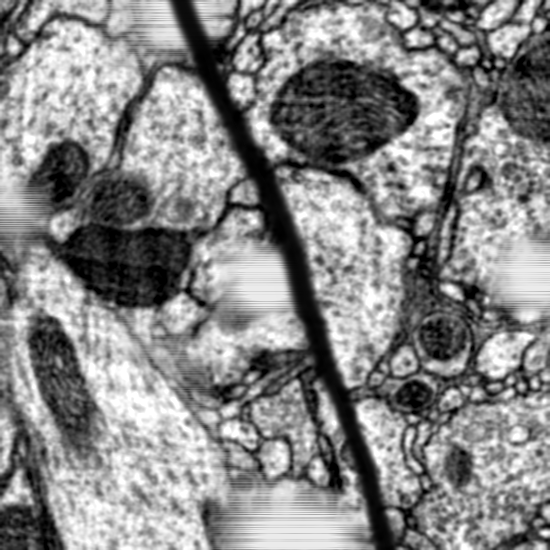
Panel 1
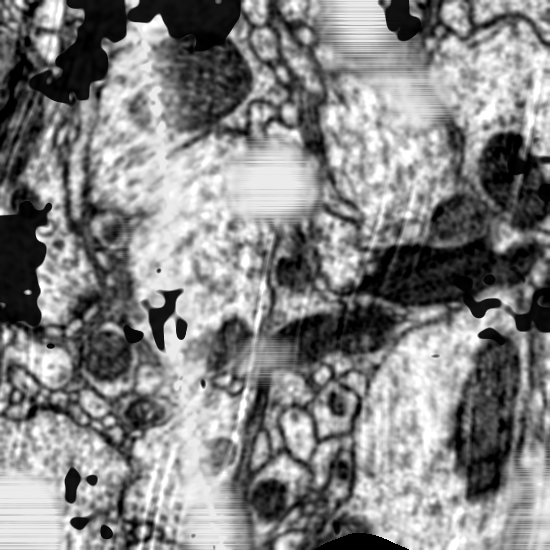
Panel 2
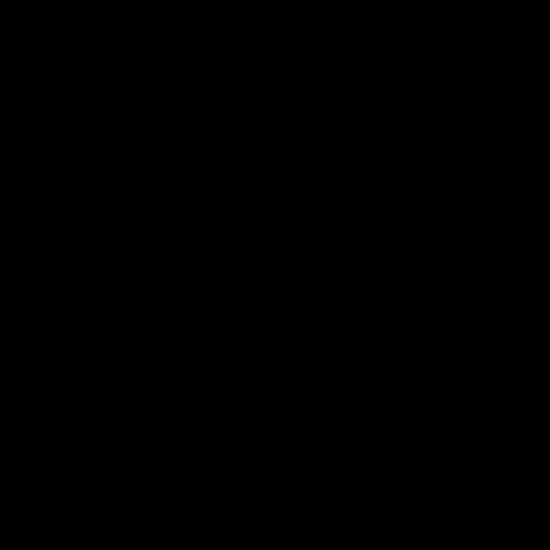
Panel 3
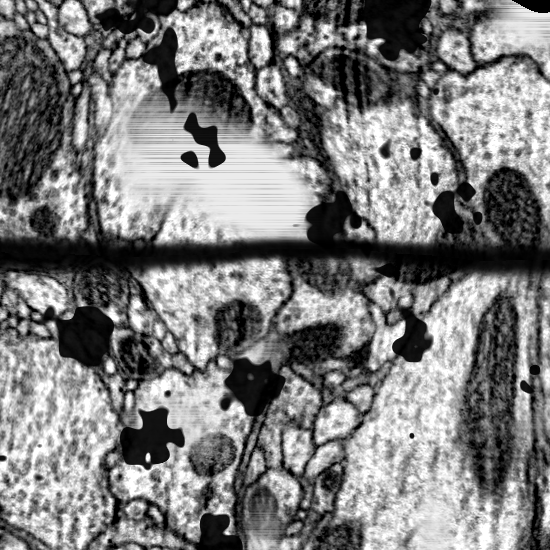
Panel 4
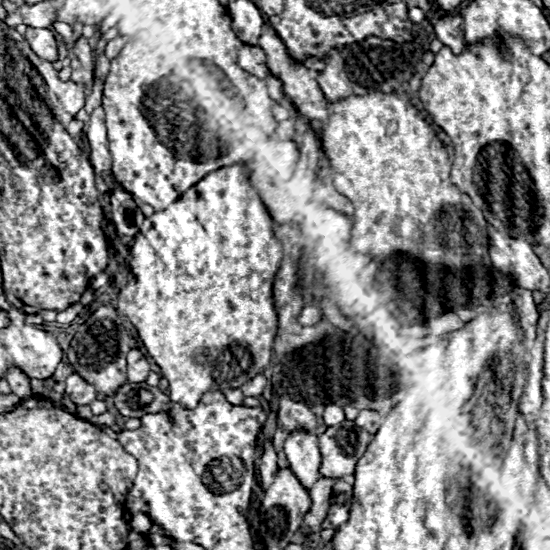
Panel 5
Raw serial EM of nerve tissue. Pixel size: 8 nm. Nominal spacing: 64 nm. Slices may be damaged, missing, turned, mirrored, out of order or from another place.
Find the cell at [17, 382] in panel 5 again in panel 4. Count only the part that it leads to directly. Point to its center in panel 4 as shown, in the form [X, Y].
[17, 307]

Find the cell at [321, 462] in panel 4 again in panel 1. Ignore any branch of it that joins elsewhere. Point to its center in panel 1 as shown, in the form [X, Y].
[237, 458]

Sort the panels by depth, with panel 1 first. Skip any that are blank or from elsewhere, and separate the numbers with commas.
1, 4, 2, 5

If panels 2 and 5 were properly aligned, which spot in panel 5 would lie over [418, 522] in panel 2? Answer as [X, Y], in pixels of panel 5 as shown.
[413, 547]

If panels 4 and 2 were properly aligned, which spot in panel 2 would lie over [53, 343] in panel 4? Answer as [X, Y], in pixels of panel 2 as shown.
[56, 411]

